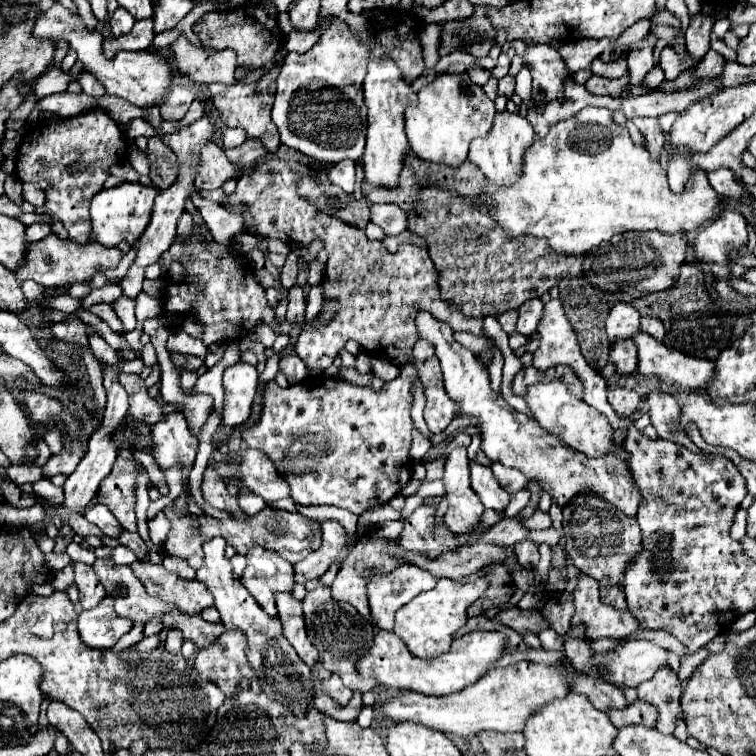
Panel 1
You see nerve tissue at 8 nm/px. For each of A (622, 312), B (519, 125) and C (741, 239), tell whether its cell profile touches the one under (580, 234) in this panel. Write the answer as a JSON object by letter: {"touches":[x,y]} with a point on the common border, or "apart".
{"A":"apart","B":{"touches":[519,176]},"C":{"touches":[709,220]}}

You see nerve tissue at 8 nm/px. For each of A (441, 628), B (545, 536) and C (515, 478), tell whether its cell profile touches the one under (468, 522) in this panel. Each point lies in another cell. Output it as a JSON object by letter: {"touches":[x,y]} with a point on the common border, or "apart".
{"A":"apart","B":"apart","C":"apart"}

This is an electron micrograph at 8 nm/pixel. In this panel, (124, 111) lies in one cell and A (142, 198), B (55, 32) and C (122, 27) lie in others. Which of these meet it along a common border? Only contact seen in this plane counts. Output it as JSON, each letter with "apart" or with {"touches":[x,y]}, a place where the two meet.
{"A":"apart","B":{"touches":[127,100]},"C":"apart"}

